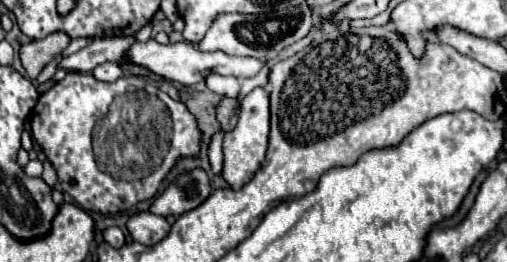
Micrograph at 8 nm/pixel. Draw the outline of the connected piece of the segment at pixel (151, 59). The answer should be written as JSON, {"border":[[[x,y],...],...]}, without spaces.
{"border":[[[149,40],[145,44],[135,42],[129,50],[129,58],[135,64],[143,64],[155,74],[165,76],[171,82],[179,84],[197,84],[203,82],[209,74],[221,74],[221,76],[235,76],[235,78],[253,78],[257,72],[267,64],[265,60],[251,58],[251,56],[229,56],[225,52],[201,52],[191,42],[177,42],[177,44],[157,44],[155,40]]]}

